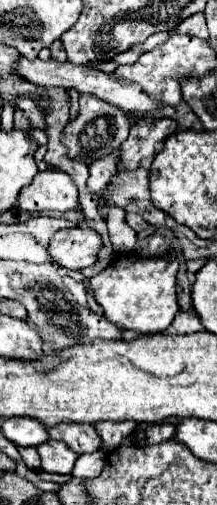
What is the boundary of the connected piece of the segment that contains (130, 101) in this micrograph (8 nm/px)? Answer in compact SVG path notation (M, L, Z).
M19 57L17 61L17 75L33 85L39 85L39 87L63 87L63 89L77 89L79 93L89 93L89 95L95 95L99 99L103 99L105 103L109 105L115 105L115 107L121 107L123 111L131 111L133 115L147 115L149 111L155 111L157 109L157 103L155 99L151 99L137 83L131 83L131 81L123 81L123 79L117 79L113 73L105 73L105 71L99 71L95 67L89 67L89 65L73 65L73 63L61 63L61 61L55 61L55 59L47 59L47 61L41 61L41 59L25 59L25 57Z

